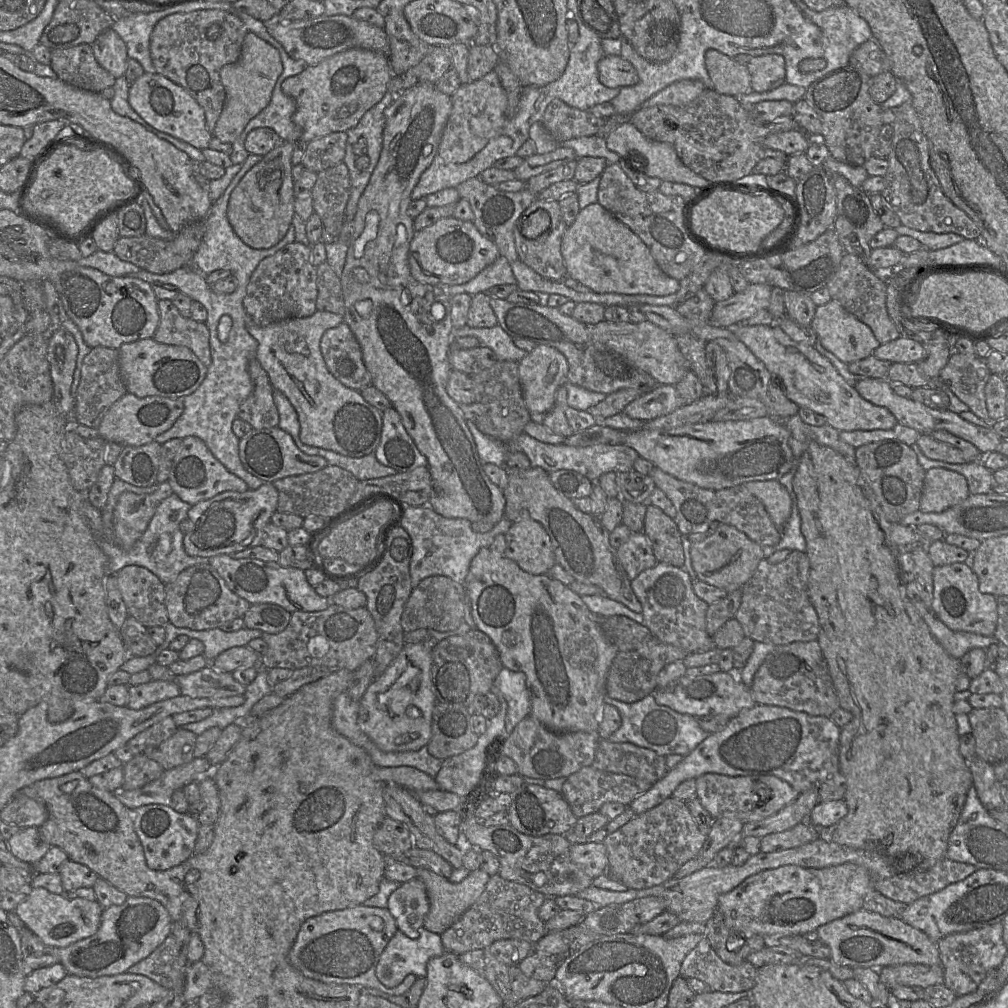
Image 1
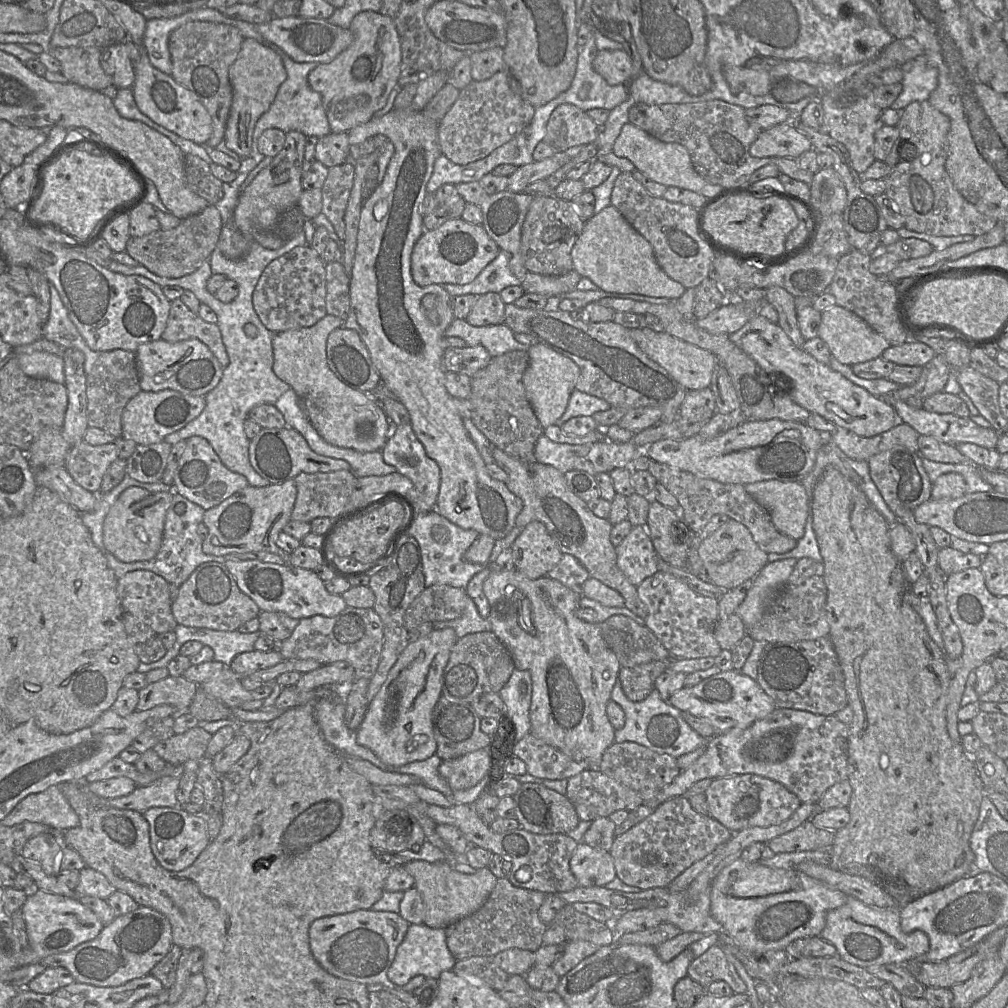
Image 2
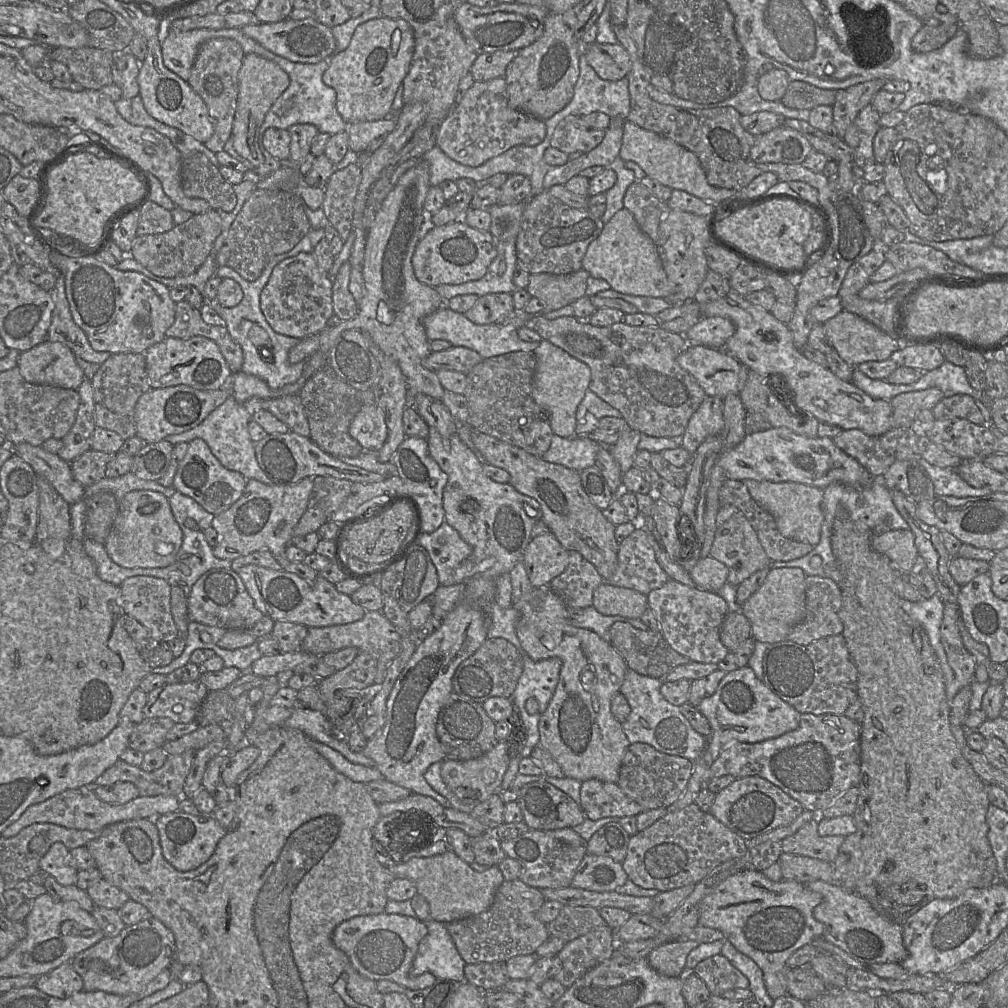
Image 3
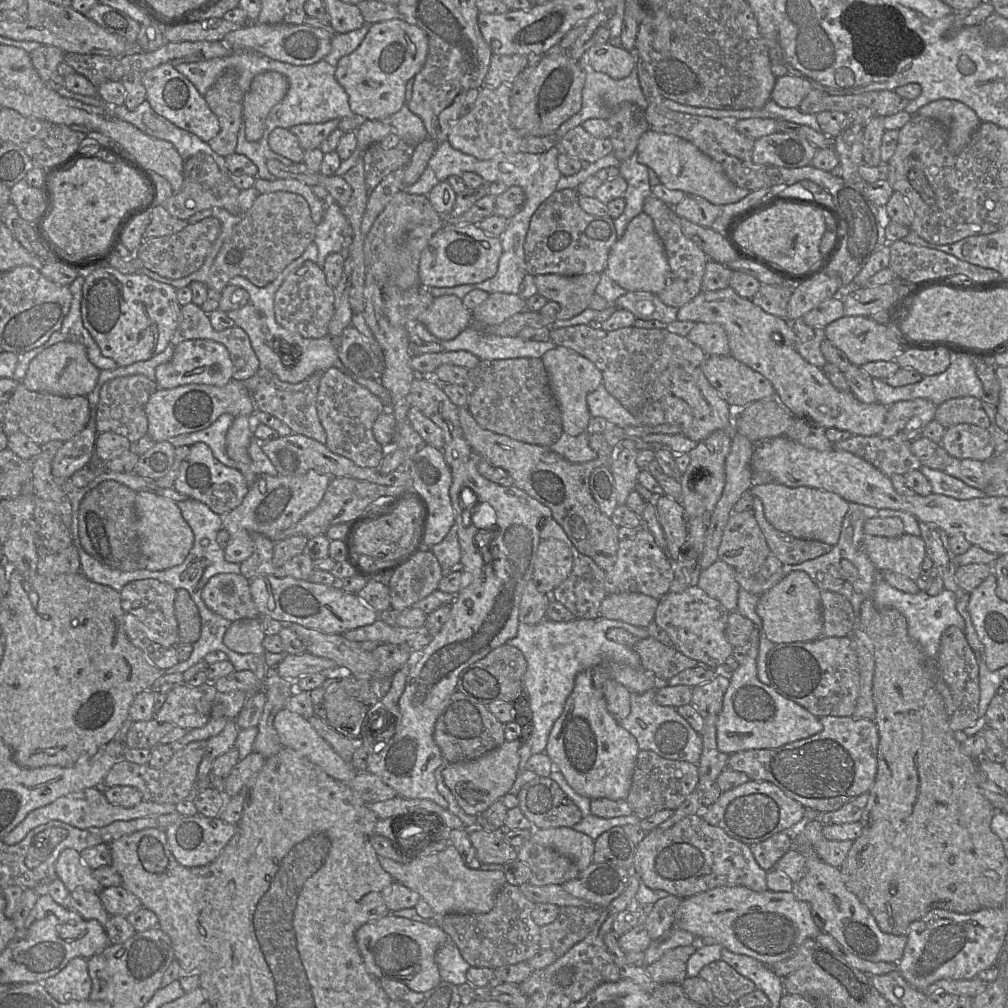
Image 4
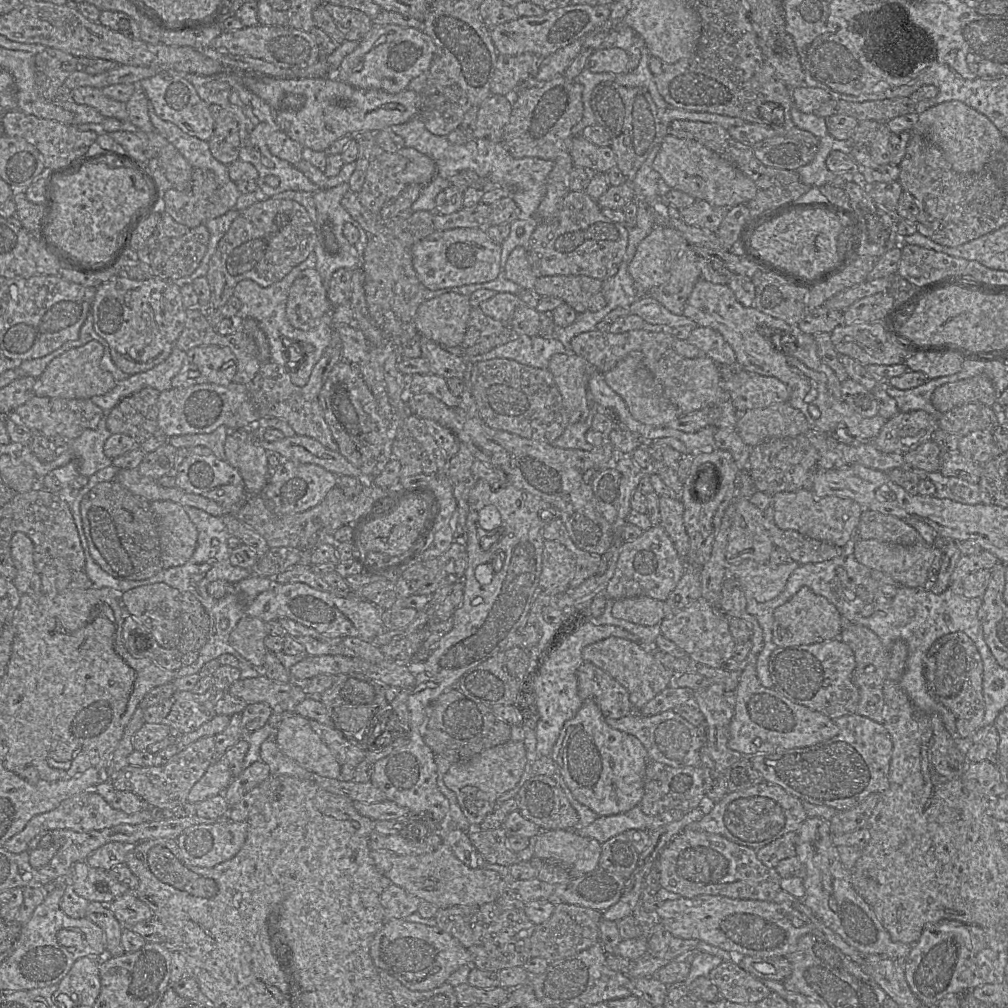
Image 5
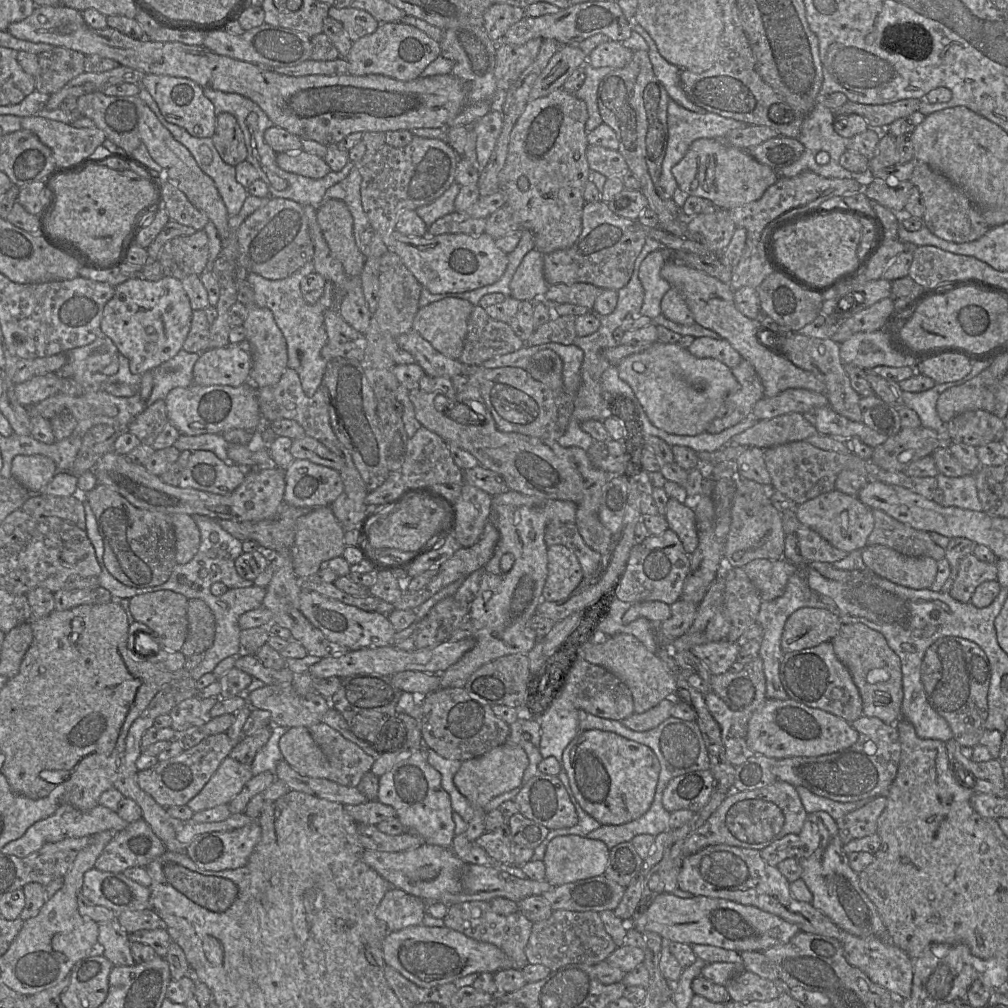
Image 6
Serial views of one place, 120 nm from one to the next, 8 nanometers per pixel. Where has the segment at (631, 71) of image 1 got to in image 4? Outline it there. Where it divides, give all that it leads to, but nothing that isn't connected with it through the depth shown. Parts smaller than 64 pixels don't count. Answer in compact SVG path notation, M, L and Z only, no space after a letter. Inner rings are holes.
M594 43L583 55L595 71L602 72L613 79L622 79L628 76L635 67L636 54L623 47Z

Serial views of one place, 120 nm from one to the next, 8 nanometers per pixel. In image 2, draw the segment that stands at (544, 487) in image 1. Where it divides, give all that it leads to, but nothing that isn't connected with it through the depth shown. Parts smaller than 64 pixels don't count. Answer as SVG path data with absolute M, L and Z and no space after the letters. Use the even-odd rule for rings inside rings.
M492 447L492 456L495 464L508 475L505 483L507 488L522 501L515 527L523 529L532 521L543 523L562 554L574 556L587 569L591 578L618 591L625 600L625 607L645 619L648 615L646 605L640 599L637 588L617 564L616 547L610 541L613 525L609 520L599 518L590 511L587 503L568 488L563 473L553 466L522 462L497 447Z

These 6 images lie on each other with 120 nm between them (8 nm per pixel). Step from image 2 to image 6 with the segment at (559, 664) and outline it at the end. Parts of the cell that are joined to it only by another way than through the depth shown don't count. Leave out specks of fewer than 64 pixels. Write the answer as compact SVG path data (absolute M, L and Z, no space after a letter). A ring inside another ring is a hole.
M597 729L583 731L569 743L563 751L562 769L567 773L573 794L582 809L602 825L621 825L644 815L651 807L660 775L660 763L651 748Z

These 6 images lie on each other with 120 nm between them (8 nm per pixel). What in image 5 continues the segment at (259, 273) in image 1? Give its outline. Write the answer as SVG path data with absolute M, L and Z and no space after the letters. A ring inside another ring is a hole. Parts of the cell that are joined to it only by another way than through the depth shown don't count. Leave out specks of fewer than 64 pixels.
M315 268L302 271L288 294L286 317L290 324L303 331L311 330L332 309L319 272Z

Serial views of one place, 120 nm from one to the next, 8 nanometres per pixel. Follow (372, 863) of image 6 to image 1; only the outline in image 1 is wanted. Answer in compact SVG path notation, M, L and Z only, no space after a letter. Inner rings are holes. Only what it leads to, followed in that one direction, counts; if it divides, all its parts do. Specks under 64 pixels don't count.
M416 868L416 870L417 877L421 879L426 886L430 904L430 909L425 917L423 927L439 935L447 930L479 899L490 879L489 874L481 869L470 872L469 876L460 883L451 883L449 879L424 868Z

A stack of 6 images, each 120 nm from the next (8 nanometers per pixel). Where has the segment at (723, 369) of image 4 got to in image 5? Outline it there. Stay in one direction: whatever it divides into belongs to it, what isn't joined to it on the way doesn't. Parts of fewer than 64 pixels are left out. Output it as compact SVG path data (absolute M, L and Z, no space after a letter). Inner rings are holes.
M738 366L733 376L727 379L721 378L721 387L728 393L739 413L751 409L764 408L774 403L788 402L789 399L786 385L777 378L749 372Z

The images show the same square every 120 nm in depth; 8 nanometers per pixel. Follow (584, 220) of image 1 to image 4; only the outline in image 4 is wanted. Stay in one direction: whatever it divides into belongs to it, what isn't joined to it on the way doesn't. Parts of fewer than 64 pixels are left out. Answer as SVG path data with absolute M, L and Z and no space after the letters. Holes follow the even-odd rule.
M641 212L630 221L623 236L612 246L603 273L627 292L650 292L658 295L668 283L668 268L664 246L655 231L653 220Z

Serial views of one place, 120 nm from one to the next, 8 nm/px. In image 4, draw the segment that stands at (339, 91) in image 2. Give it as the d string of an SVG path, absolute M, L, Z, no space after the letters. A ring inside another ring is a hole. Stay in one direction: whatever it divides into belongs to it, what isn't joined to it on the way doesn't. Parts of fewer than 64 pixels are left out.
M402 19L371 24L361 44L335 66L335 78L348 95L351 111L364 120L387 121L405 104L406 83L423 68L427 53L428 38L419 27Z

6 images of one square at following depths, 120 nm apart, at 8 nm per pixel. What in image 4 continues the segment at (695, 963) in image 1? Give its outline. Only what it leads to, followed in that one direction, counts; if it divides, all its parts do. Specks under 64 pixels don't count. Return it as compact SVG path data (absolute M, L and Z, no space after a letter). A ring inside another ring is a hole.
M722 959L704 966L698 976L709 984L720 1004L736 1004L742 996L756 990L751 980L740 975Z

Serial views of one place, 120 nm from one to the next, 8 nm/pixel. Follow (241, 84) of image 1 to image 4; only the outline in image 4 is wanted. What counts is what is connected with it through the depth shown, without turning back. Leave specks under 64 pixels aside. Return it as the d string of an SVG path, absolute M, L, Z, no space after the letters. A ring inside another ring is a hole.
M269 71L253 78L242 105L247 141L256 142L261 138L267 115L284 98L287 89L287 78L278 72Z

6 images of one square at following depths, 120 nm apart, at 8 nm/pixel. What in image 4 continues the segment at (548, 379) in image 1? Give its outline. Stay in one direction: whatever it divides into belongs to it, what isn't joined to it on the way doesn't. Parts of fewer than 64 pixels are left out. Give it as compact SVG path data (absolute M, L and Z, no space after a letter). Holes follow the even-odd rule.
M563 346L548 350L541 357L547 372L550 388L558 403L563 432L577 436L584 432L591 418L586 402L587 395L602 384L600 370L587 358Z

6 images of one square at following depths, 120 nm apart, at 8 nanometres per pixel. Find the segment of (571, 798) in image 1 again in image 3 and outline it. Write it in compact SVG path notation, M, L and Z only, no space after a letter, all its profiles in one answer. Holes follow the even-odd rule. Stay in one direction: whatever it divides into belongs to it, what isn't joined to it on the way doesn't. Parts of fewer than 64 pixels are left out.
M597 779L581 782L580 800L580 807L585 816L593 821L605 817L637 816L643 811L616 783Z

